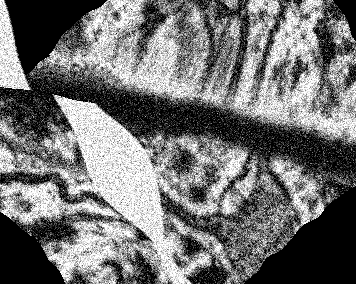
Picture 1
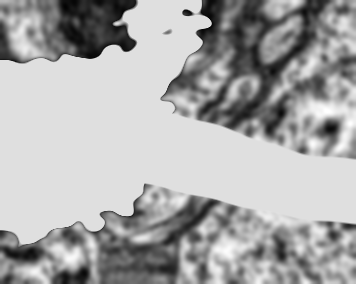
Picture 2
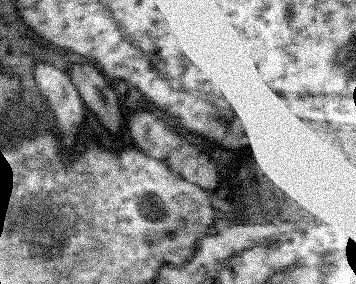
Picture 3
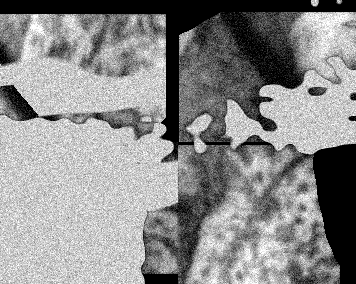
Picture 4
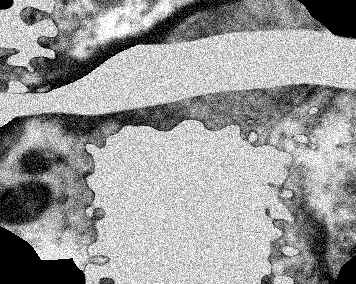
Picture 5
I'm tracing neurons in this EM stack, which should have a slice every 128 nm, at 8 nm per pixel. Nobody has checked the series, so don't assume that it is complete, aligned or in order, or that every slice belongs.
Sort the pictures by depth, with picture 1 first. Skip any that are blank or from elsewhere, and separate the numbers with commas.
1, 2, 3, 4, 5

